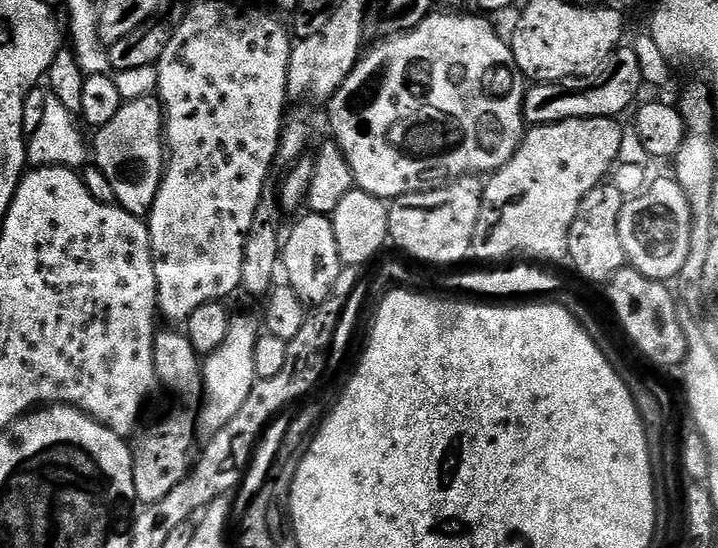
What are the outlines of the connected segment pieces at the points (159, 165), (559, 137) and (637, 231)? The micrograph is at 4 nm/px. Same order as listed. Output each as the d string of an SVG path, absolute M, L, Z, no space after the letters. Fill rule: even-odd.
M155 95L121 103L118 114L95 133L94 164L106 174L114 189L116 203L130 214L147 217L160 189L166 163L164 110Z
M595 116L529 127L514 158L487 177L471 255L480 260L500 260L511 252L525 252L544 260L563 261L568 254L570 226L582 198L605 183L619 161L624 128L616 123L615 119Z
M675 178L653 179L640 196L631 197L625 203L618 234L622 234L622 250L625 261L638 269L646 278L661 282L671 281L686 266L686 254L690 254L692 211L682 186Z

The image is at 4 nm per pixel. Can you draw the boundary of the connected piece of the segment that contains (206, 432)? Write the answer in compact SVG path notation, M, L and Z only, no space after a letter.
M233 315L228 321L226 339L218 350L202 360L202 385L204 384L204 405L200 412L195 413L196 417L196 438L197 441L206 442L242 410L246 398L250 398L250 390L256 385L256 371L254 370L254 346L262 335L262 324L259 319L252 316Z

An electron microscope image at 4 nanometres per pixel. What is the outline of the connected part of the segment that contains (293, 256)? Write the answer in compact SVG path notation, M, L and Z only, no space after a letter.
M304 214L304 217L289 232L287 229L286 239L282 244L282 272L283 275L288 275L287 287L293 288L298 294L298 298L304 301L305 305L315 306L321 304L328 297L334 282L338 282L341 267L338 241L334 238L334 226L329 217Z

